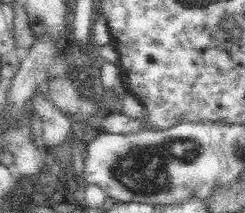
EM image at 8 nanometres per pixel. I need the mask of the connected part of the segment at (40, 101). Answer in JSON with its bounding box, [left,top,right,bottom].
[31,92,74,148]

